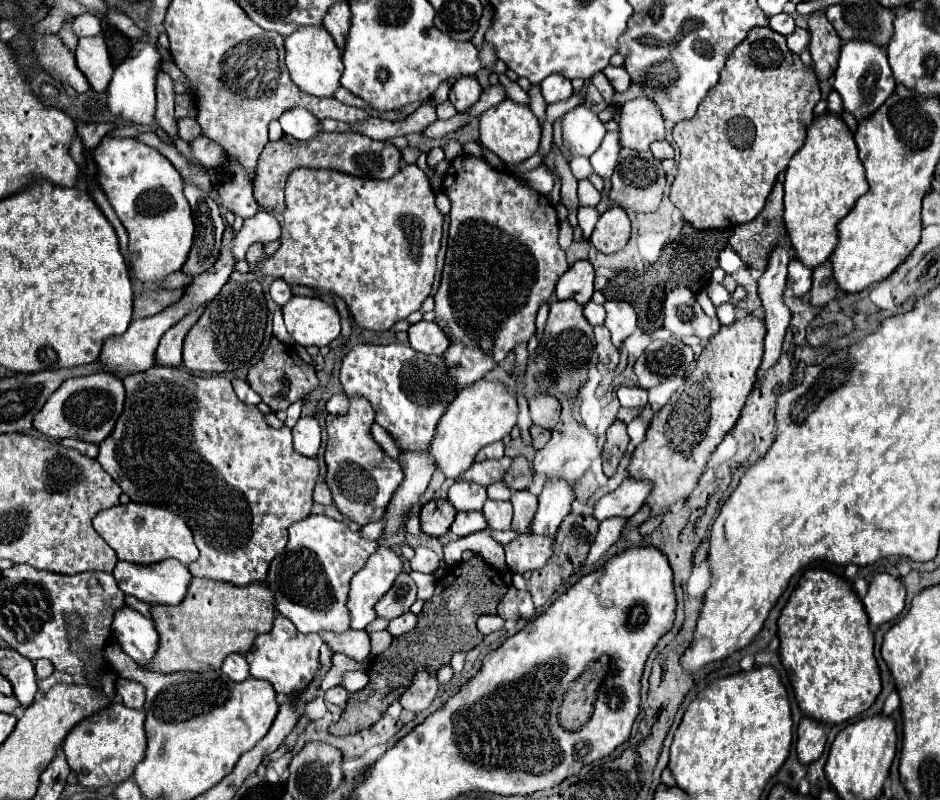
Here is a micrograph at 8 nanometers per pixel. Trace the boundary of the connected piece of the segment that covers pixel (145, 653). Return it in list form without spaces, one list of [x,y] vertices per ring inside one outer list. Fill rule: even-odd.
[[[123,606],[117,610],[111,628],[123,652],[131,656],[141,668],[147,668],[159,648],[159,634],[153,620],[145,618],[129,606]]]

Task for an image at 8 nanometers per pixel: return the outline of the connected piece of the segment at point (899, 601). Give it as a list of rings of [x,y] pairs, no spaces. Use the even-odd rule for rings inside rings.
[[[877,574],[861,602],[869,616],[869,624],[875,630],[877,626],[891,622],[901,614],[905,608],[905,586],[891,574]]]

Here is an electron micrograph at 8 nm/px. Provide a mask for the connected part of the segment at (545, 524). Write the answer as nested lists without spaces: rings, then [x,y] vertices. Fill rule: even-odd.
[[[551,478],[545,482],[543,492],[539,494],[539,508],[537,514],[533,518],[531,524],[531,534],[541,534],[541,536],[555,536],[559,524],[563,522],[563,518],[571,512],[571,502],[575,500],[575,488],[571,482],[567,482],[565,478]]]

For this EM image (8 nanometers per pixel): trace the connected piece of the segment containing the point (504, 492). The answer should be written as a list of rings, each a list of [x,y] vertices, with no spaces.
[[[497,482],[497,484],[487,486],[487,494],[489,494],[489,498],[495,498],[495,500],[509,500],[511,498],[511,488],[503,482]]]

